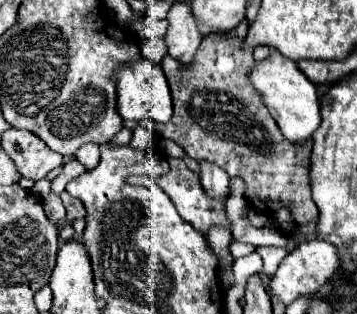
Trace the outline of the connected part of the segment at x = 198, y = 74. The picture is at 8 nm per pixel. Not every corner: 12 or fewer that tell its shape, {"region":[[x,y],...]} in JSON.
{"region":[[207,34],[165,56],[161,134],[245,180],[299,224],[317,220],[311,144],[281,138],[253,50]]}

